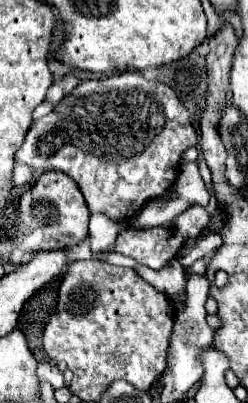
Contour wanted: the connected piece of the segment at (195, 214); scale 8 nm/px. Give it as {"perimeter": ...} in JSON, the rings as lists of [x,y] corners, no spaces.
{"perimeter":[[[192,205],[184,213],[180,213],[174,219],[174,223],[168,225],[168,227],[152,227],[152,229],[132,229],[132,227],[128,227],[128,229],[122,229],[120,235],[118,235],[118,239],[116,239],[114,251],[122,253],[126,257],[132,257],[132,259],[136,259],[142,265],[150,265],[154,269],[160,269],[160,267],[164,267],[168,261],[172,261],[178,255],[180,245],[184,241],[194,239],[194,237],[200,235],[200,231],[208,225],[208,219],[210,217],[208,217],[208,213],[206,213],[204,207]]]}

